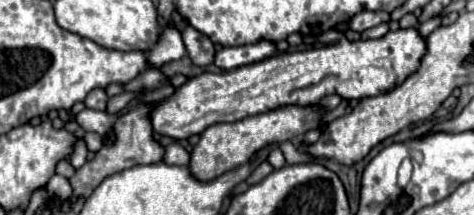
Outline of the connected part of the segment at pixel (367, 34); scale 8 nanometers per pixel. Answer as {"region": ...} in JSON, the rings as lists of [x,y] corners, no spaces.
{"region":[[[390,22],[382,23],[361,33],[361,39],[376,39],[384,36],[389,30]]]}

